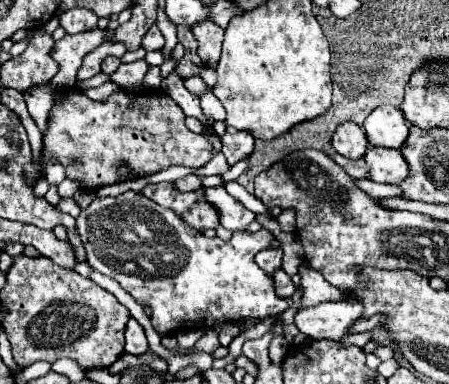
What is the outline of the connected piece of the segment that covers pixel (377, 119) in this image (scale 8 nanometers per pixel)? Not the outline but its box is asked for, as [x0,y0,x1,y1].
[363,106,409,148]

